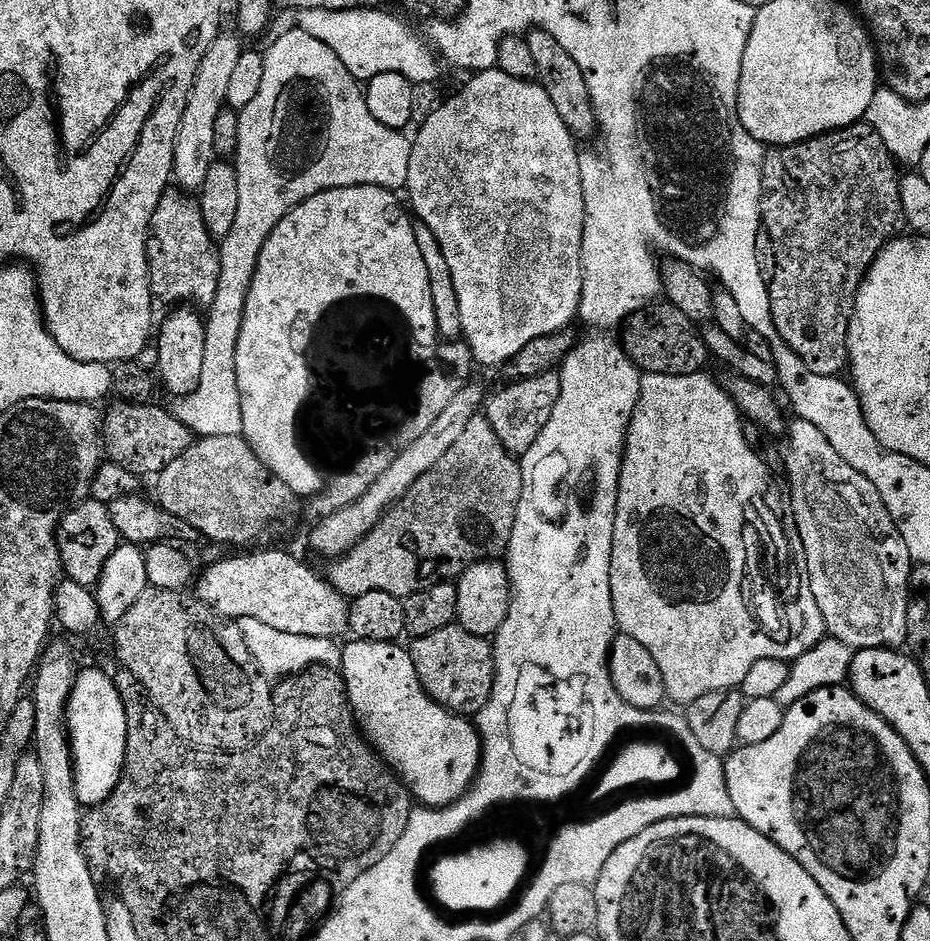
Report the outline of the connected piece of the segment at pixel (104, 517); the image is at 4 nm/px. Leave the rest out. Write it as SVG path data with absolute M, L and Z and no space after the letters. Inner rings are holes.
M91 498L65 512L56 531L56 541L63 575L67 579L78 582L78 586L91 589L95 589L99 584L102 570L110 554L114 554L122 543L118 530L114 526L114 518L110 518L108 505Z

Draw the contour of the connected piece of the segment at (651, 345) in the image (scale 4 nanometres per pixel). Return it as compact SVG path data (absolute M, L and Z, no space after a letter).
M667 302L649 304L647 308L628 317L622 328L623 332L622 347L641 373L689 376L707 369L710 353L701 329L673 304Z

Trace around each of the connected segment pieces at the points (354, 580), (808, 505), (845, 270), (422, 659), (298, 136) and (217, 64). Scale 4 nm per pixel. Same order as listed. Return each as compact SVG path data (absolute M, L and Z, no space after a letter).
M478 414L470 426L466 426L462 438L438 458L438 466L422 474L408 493L384 513L374 530L333 563L336 565L332 568L330 582L349 601L371 592L385 592L403 598L435 584L455 581L467 568L483 560L500 560L507 553L514 534L523 489L521 461L498 442L498 434L494 434L494 426L490 426L487 415Z
M799 418L793 419L793 421L793 424L791 421L786 428L788 445L784 448L784 472L788 475L788 488L792 491L792 516L796 519L793 520L794 526L802 538L802 546L808 563L810 590L814 594L815 601L818 602L818 610L822 610L827 635L841 640L853 650L861 648L903 649L908 642L908 594L912 586L914 567L910 550L906 550L906 542L902 542L902 534L898 530L894 518L890 518L890 510L886 510L886 502L882 502L882 494L878 494L874 482L870 482L870 478L866 478L866 474L858 474L858 470L854 470L854 466L850 466L850 462L846 462L846 458L839 456L838 450L834 450L834 446L830 446L830 442L824 437L822 430L816 429L810 422Z
M866 122L852 124L848 128L840 128L837 132L826 132L822 136L815 136L812 140L804 140L800 144L786 144L776 146L765 155L764 158L764 193L760 199L760 215L762 217L763 231L767 232L770 241L770 252L776 255L776 264L780 269L771 273L768 286L768 305L774 314L774 326L778 334L814 370L814 374L823 376L840 376L849 367L848 363L848 331L852 321L852 311L856 305L856 295L862 286L864 276L870 270L870 266L878 258L878 254L885 246L905 231L904 211L902 210L902 198L900 197L900 178L896 160L886 150L882 138Z
M459 622L434 630L434 634L417 636L411 641L410 651L420 685L434 702L457 716L475 718L492 697L496 677L496 653L491 639L470 634Z
M293 30L282 33L273 42L272 49L266 52L262 87L254 102L240 112L238 150L234 157L238 174L238 214L230 234L219 245L218 294L214 294L214 302L206 312L206 362L202 362L202 378L196 389L174 408L174 415L197 437L244 434L242 397L236 373L238 338L242 334L250 282L254 282L254 270L262 246L266 246L266 238L270 238L274 226L278 226L290 210L319 192L353 188L359 184L377 184L379 188L389 190L403 189L408 182L412 153L412 140L404 135L403 131L382 126L382 122L370 114L361 81L355 80L350 70L342 66L342 58L338 58L326 42L318 42L318 38L310 38L310 34Z
M221 34L206 50L206 58L198 66L198 74L194 78L192 96L186 102L186 114L182 114L182 126L178 130L178 138L174 146L174 166L172 175L181 189L199 190L204 187L206 174L210 174L210 166L217 163L214 150L214 122L218 122L218 114L225 111L230 94L230 81L236 69L238 58L246 51L239 35Z

